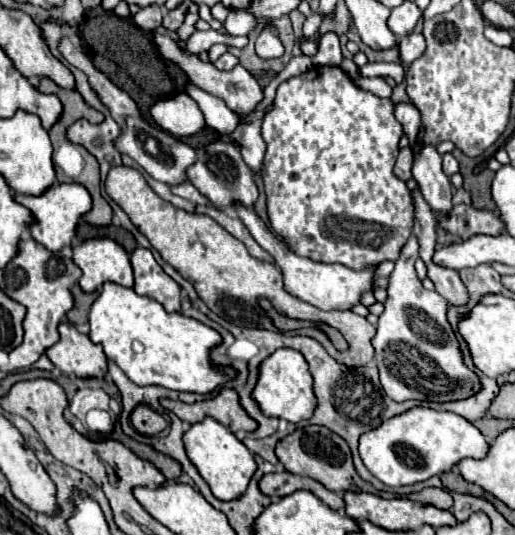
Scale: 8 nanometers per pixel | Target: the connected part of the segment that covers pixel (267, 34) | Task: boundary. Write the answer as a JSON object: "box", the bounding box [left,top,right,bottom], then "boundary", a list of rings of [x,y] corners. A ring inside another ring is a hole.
{"box":[255,24,285,58],"boundary":[[[265,24],[257,42],[255,42],[255,50],[261,58],[281,58],[285,54],[285,48],[279,40],[279,34],[277,34],[277,28],[273,24]]]}

